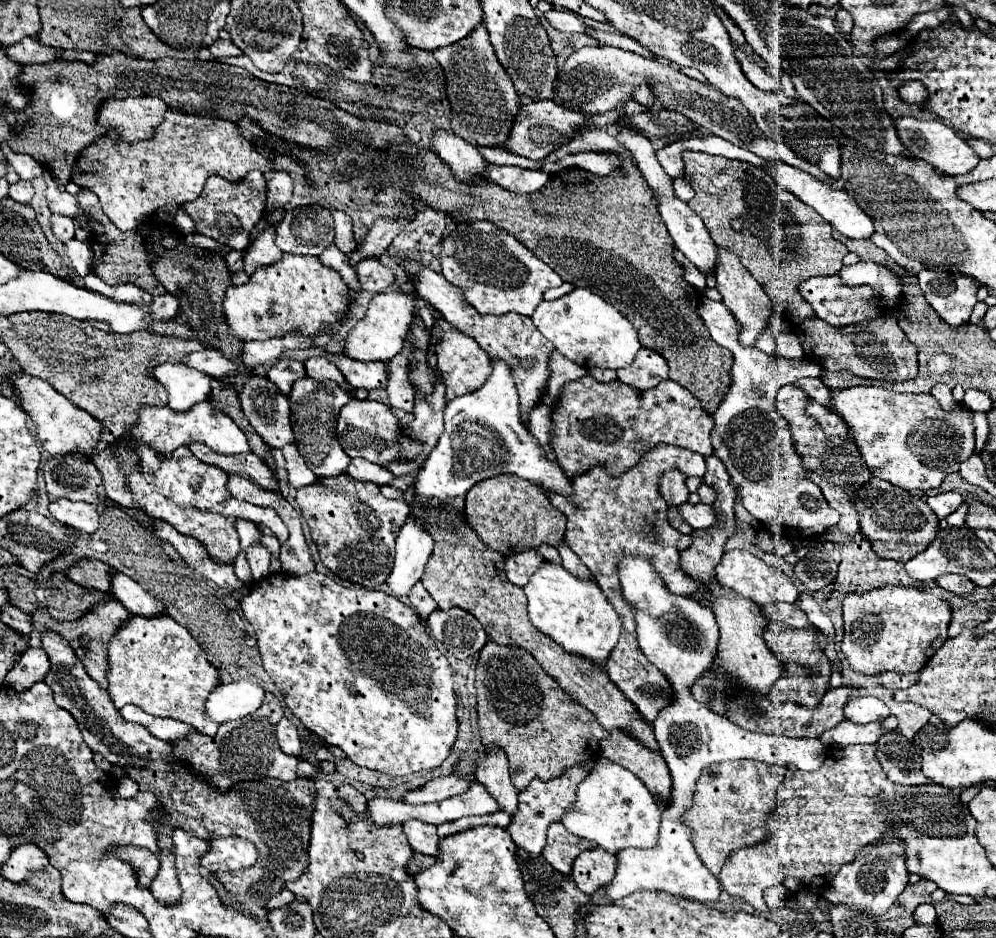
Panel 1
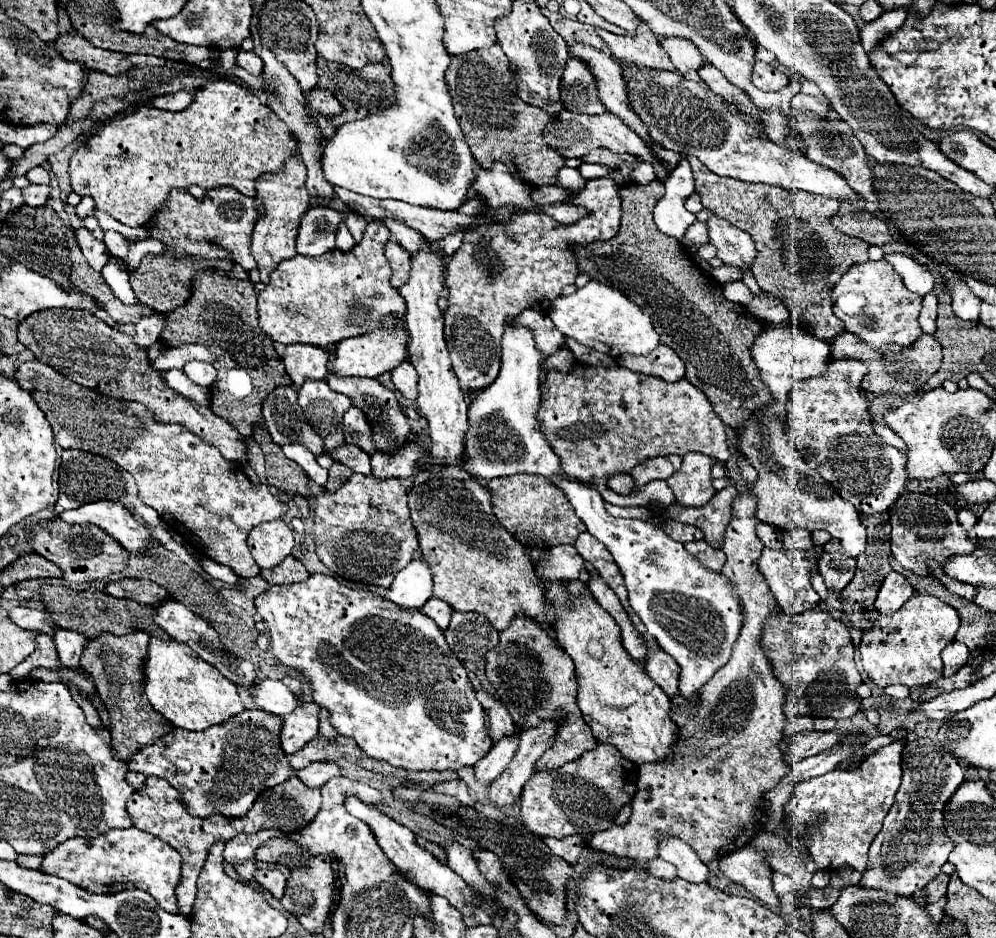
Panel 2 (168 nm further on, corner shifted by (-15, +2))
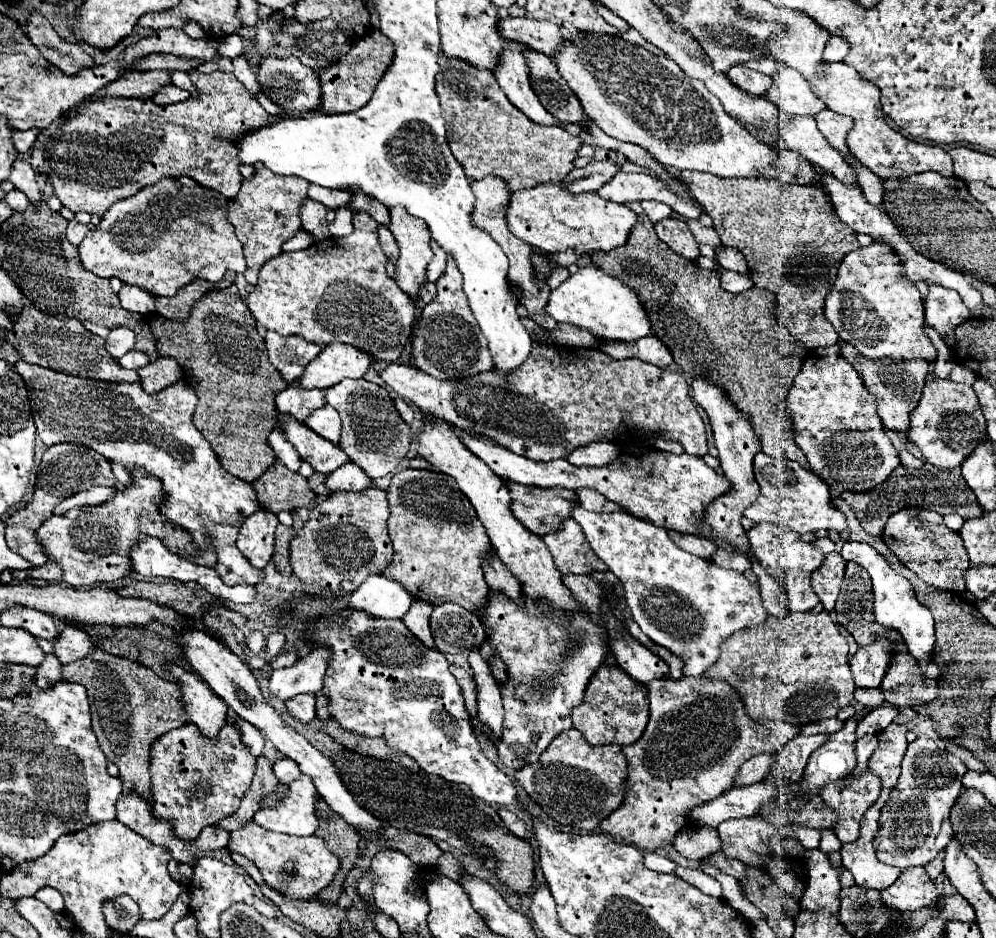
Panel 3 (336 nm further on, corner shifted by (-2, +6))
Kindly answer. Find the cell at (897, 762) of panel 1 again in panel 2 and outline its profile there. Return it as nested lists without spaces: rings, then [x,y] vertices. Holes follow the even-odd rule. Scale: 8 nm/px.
[[[924,737],[906,743],[902,771],[904,777],[896,793],[896,803],[870,847],[868,873],[862,875],[860,887],[912,895],[916,889],[924,889],[942,871],[942,865],[954,849],[954,841],[944,831],[942,813],[950,797],[964,783],[964,767],[948,749]]]

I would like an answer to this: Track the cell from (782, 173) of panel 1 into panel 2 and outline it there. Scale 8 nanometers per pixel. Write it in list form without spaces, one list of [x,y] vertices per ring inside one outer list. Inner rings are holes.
[[[622,65],[622,75],[628,87],[630,109],[648,125],[652,141],[656,141],[660,147],[678,151],[682,157],[694,155],[712,173],[722,177],[784,189],[802,189],[808,193],[850,201],[854,205],[864,205],[864,201],[860,201],[860,197],[848,189],[846,181],[838,173],[812,163],[800,151],[768,141],[768,137],[752,129],[752,125],[748,125],[738,111],[730,111],[728,105],[704,83],[686,79],[680,71],[660,71],[640,65]]]

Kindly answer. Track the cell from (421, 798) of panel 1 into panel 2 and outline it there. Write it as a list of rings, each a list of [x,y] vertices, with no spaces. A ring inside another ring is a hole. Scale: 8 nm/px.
[[[518,735],[500,737],[494,743],[492,751],[476,763],[476,779],[478,781],[494,781],[508,767],[516,749],[518,749]]]

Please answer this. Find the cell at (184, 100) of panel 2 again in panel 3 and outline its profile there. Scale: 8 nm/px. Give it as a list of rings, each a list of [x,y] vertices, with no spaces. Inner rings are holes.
[[[169,83],[169,85],[165,85],[165,87],[161,87],[155,95],[153,95],[153,103],[157,103],[157,105],[171,105],[171,103],[179,103],[179,101],[185,101],[189,97],[189,91],[185,91],[185,89],[179,89],[179,87],[175,87],[173,83]]]

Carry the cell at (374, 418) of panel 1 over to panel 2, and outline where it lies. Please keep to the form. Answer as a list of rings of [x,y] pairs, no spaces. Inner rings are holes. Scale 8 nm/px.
[[[350,407],[344,413],[342,425],[344,425],[344,441],[346,443],[352,443],[352,445],[360,447],[366,453],[376,451],[374,445],[372,445],[372,429],[370,429],[364,413],[360,413],[360,409]]]

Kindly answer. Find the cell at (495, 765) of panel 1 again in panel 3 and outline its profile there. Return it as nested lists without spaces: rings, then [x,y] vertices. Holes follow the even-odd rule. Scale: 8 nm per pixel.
[[[451,665],[449,671],[455,675],[459,687],[461,687],[461,693],[465,697],[465,705],[467,705],[467,711],[471,715],[477,715],[477,705],[475,705],[475,679],[459,665]]]

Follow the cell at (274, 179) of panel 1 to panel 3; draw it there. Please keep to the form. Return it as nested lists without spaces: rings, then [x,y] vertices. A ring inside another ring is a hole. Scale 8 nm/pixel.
[[[259,165],[255,167],[255,177],[243,179],[239,195],[229,201],[227,217],[235,225],[237,239],[243,243],[247,259],[245,279],[251,285],[257,283],[261,265],[271,257],[279,255],[281,245],[301,229],[299,207],[307,197],[307,187],[309,183],[299,177],[279,177],[277,173],[271,173],[269,169],[263,169],[263,165]]]

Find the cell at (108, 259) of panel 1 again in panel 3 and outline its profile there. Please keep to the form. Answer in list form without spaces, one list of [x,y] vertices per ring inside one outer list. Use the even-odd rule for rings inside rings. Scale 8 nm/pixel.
[[[223,279],[219,285],[213,285],[209,281],[191,281],[191,285],[183,285],[175,297],[155,297],[155,311],[167,319],[185,321],[189,317],[191,305],[207,291],[213,289],[225,289],[233,283],[233,279]]]

